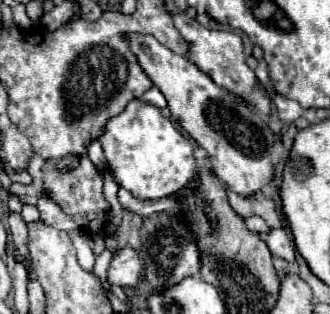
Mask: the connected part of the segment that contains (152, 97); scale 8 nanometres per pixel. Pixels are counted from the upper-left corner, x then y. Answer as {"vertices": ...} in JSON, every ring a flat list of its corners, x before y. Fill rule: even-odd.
{"vertices":[[155,86,149,88,143,96,139,96,139,100,141,100,141,102,147,102,147,104,151,104,151,106,157,106,157,108,165,108,165,106,167,106,163,94,161,94,159,88,155,88]]}

